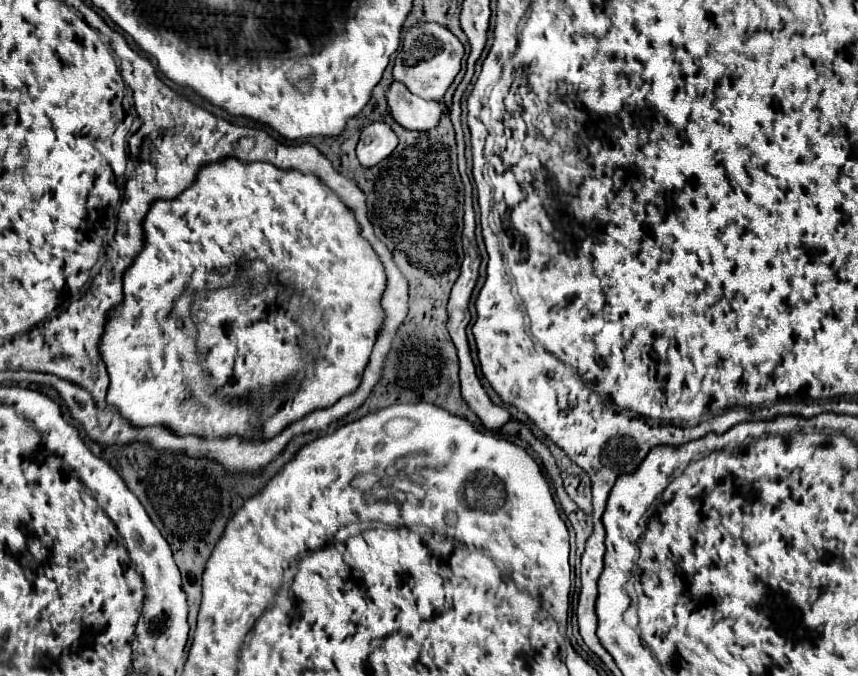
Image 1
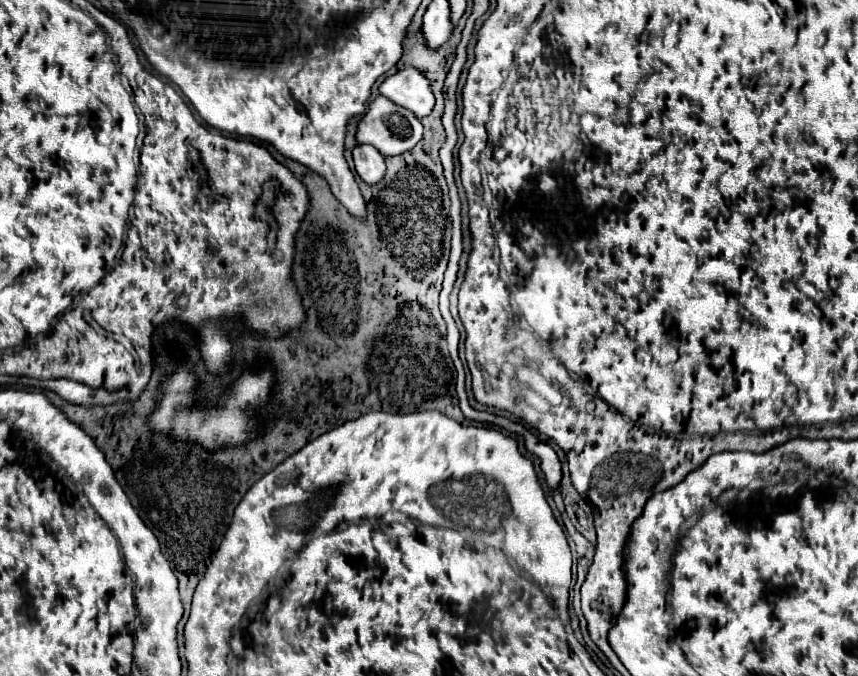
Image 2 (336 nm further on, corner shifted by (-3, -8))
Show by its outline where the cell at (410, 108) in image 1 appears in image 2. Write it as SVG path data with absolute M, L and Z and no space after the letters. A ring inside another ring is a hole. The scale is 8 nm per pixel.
M378 96L370 104L368 112L362 116L358 124L358 134L356 134L358 144L372 144L384 156L396 156L396 154L410 152L422 140L422 136L424 136L424 126L420 118L416 118L408 108L402 108L384 96Z

